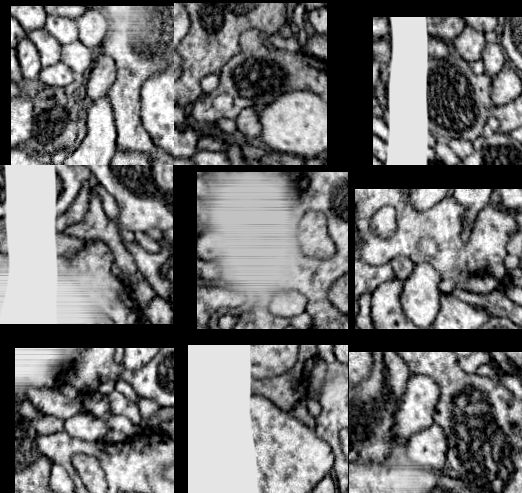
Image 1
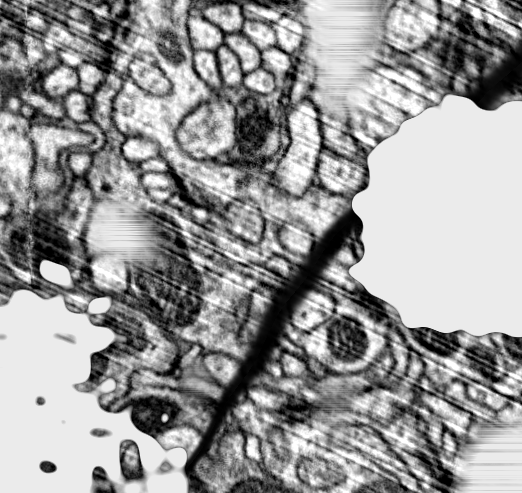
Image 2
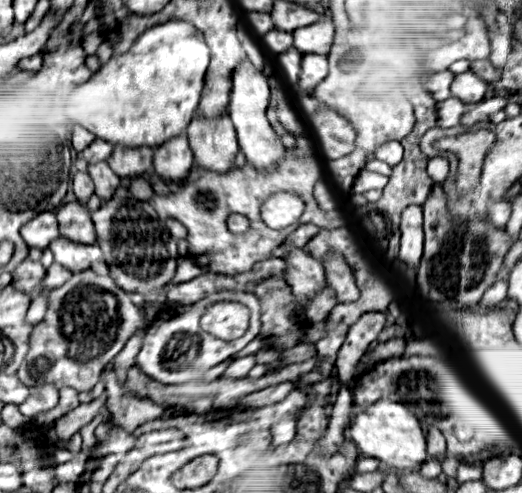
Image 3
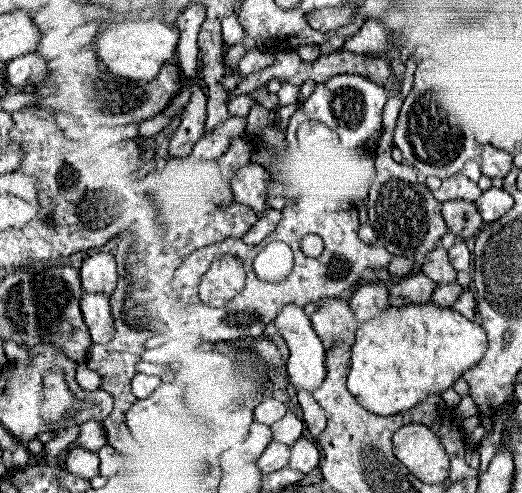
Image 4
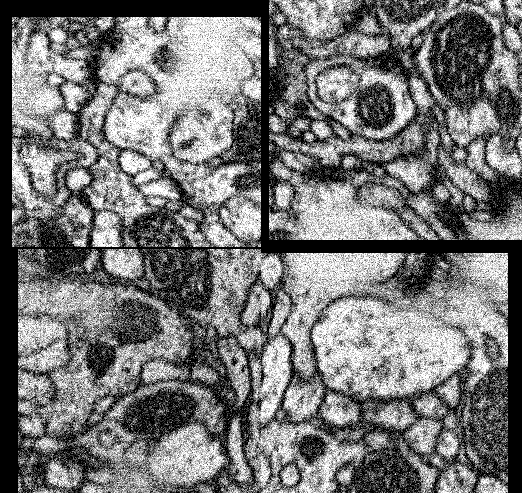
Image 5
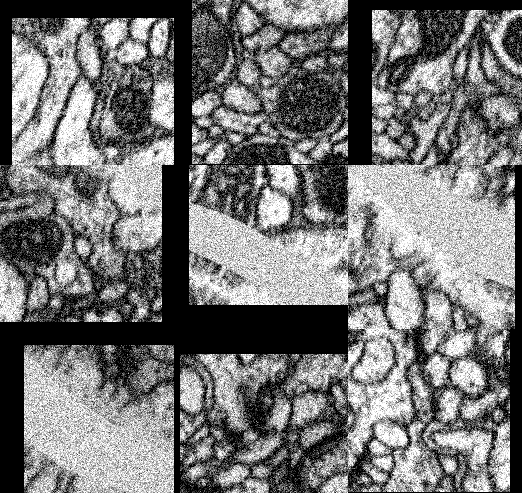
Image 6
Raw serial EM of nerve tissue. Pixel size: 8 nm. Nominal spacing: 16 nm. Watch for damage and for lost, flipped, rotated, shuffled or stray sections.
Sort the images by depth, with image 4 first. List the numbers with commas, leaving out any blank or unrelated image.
4, 5, 3, 2, 6, 1

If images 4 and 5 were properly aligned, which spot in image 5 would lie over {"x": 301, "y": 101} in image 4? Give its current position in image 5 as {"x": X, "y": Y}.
{"x": 331, "y": 121}

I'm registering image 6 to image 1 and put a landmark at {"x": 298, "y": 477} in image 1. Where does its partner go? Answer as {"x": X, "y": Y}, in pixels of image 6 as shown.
{"x": 281, "y": 6}

